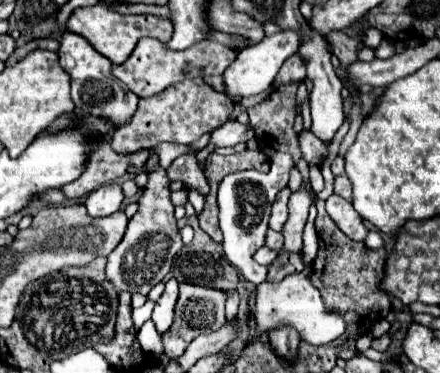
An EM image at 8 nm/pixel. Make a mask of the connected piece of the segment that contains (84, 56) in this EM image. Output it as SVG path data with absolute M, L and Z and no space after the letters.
M66 30L62 36L62 42L60 42L58 56L60 56L60 66L72 78L72 92L70 94L72 94L72 102L80 114L110 120L116 126L128 124L132 120L132 116L138 108L140 96L130 92L118 78L114 78L112 62L106 56L96 52L82 36L76 36Z

